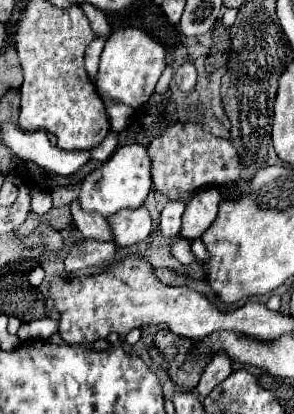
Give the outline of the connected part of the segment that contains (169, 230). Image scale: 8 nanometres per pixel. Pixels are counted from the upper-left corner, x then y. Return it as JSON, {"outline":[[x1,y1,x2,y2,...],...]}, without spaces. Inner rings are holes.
{"outline":[[167,203,165,209,161,211,161,235,167,241,173,241,181,235,181,217,183,217,185,205,183,203]]}

